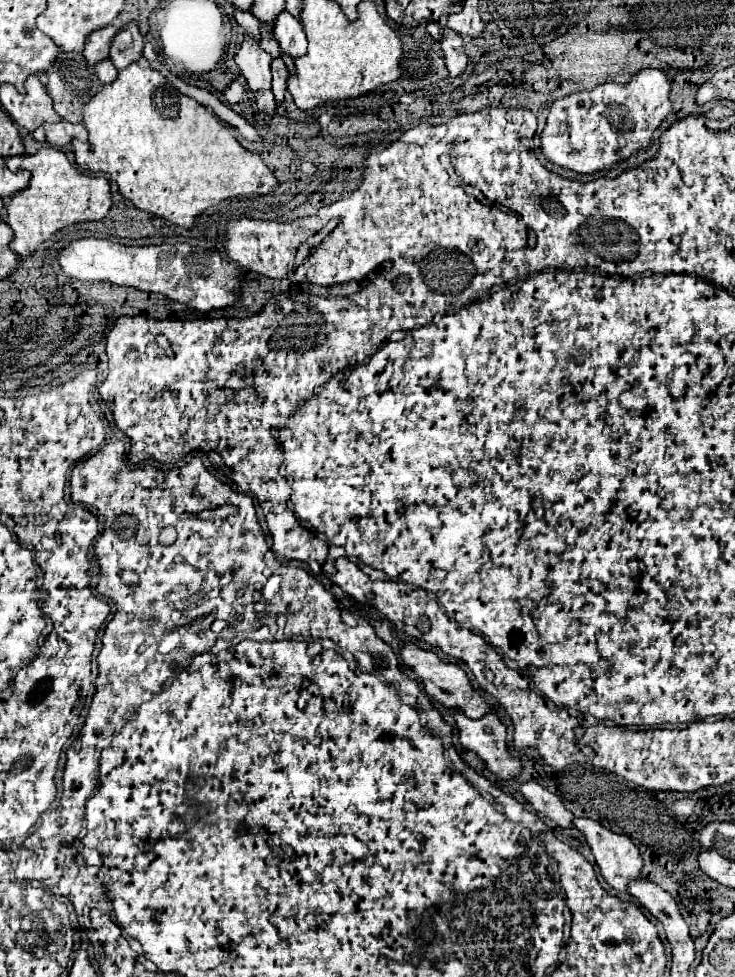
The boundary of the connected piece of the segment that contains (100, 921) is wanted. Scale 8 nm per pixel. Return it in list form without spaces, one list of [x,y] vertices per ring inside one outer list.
[[[97,908],[91,909],[90,920],[91,920],[91,926],[92,926],[93,932],[94,930],[98,930],[98,928],[102,928],[104,924],[108,924],[108,922],[112,922],[112,924],[116,924],[110,918],[106,918],[105,915],[101,914],[101,910]]]

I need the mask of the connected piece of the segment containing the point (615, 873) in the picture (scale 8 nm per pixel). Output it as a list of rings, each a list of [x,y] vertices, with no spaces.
[[[574,818],[574,828],[584,834],[600,874],[618,892],[626,890],[628,880],[640,876],[642,856],[626,834],[616,834],[590,818]]]

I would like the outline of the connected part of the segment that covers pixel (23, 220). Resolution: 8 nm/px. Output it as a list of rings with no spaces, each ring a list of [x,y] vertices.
[[[44,146],[36,154],[8,156],[6,166],[12,172],[28,170],[32,174],[24,190],[6,198],[6,222],[14,232],[10,250],[18,252],[18,256],[32,254],[44,240],[48,240],[56,230],[64,226],[70,226],[74,222],[102,220],[110,210],[112,202],[108,180],[104,176],[80,172],[58,148]]]

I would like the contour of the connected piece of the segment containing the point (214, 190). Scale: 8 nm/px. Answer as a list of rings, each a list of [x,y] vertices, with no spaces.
[[[130,64],[128,68],[118,70],[116,80],[104,84],[104,88],[84,104],[82,116],[88,130],[88,142],[72,140],[78,166],[106,174],[118,184],[120,194],[134,202],[134,206],[182,228],[190,228],[198,214],[226,198],[268,194],[278,186],[272,170],[258,154],[248,152],[226,124],[214,118],[206,106],[182,94],[158,70],[144,68],[140,64]]]

